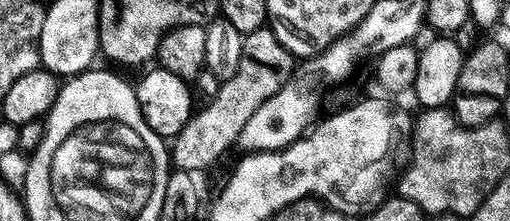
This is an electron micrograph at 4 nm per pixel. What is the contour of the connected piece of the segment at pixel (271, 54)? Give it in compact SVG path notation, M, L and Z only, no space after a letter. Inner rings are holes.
M262 27L244 34L241 38L241 54L239 67L235 67L235 75L231 79L220 82L216 86L210 105L205 105L196 110L193 116L179 131L179 135L171 141L171 165L173 169L182 169L194 175L200 174L200 169L213 165L229 148L237 145L239 131L243 131L247 119L287 83L293 74L295 58L288 53L275 39L273 30Z

